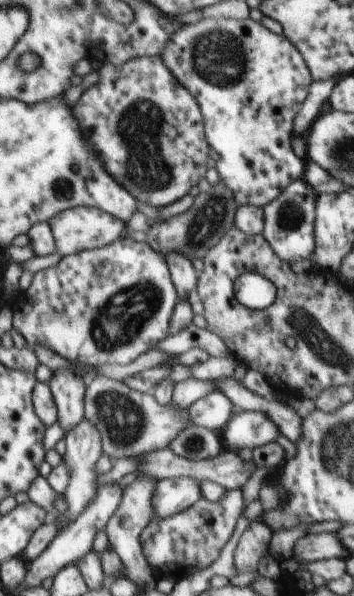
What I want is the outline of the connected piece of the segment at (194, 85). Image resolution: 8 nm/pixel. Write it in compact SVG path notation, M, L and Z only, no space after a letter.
M225 17L200 18L197 22L184 24L181 28L178 28L178 31L175 31L170 36L169 41L166 42L166 45L162 48L162 53L159 56L162 58L164 65L170 70L170 73L172 73L198 102L204 119L206 141L209 143L209 146L220 155L220 159L216 162L216 169L221 177L221 181L224 182L226 187L230 188L237 206L264 207L273 199L276 199L290 183L303 177L306 161L296 156L290 144L294 133L292 121L294 121L296 113L300 111L304 99L308 97L308 91L310 91L310 84L313 82L313 79L302 54L286 36L274 34L264 27L262 22L256 22L249 17L243 20Z

